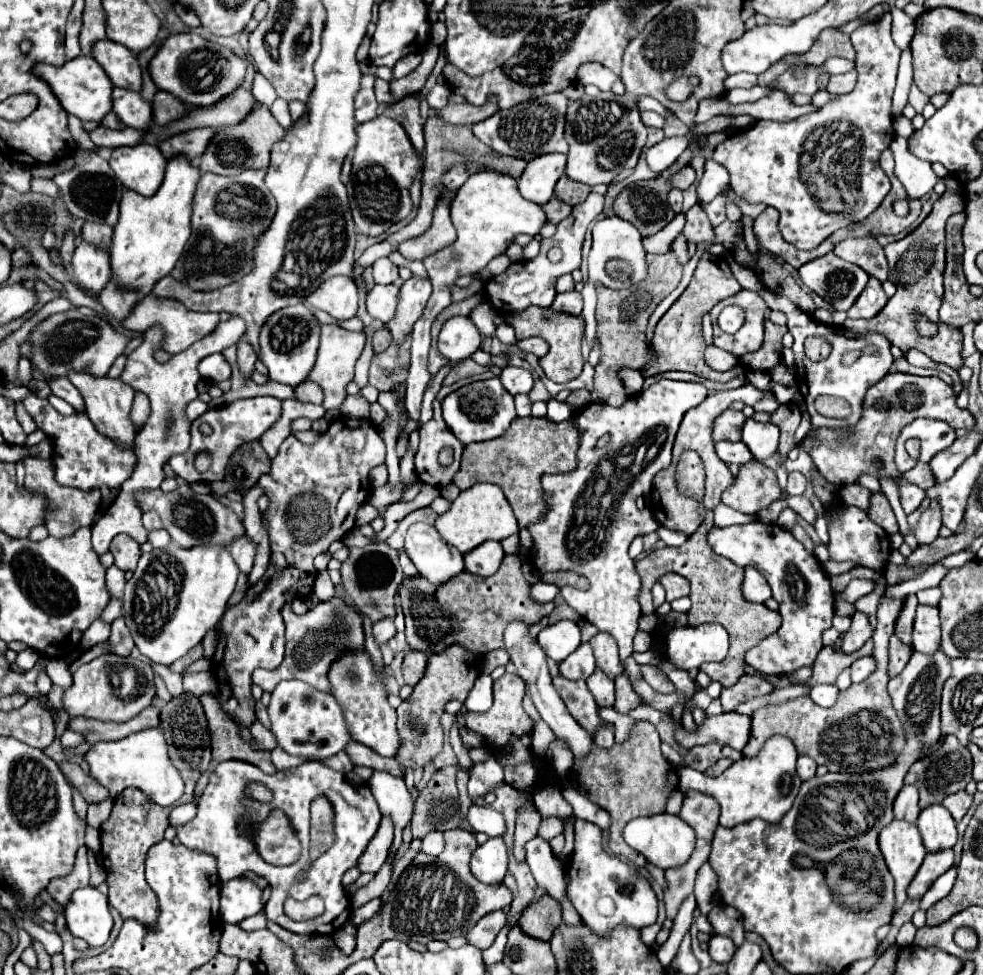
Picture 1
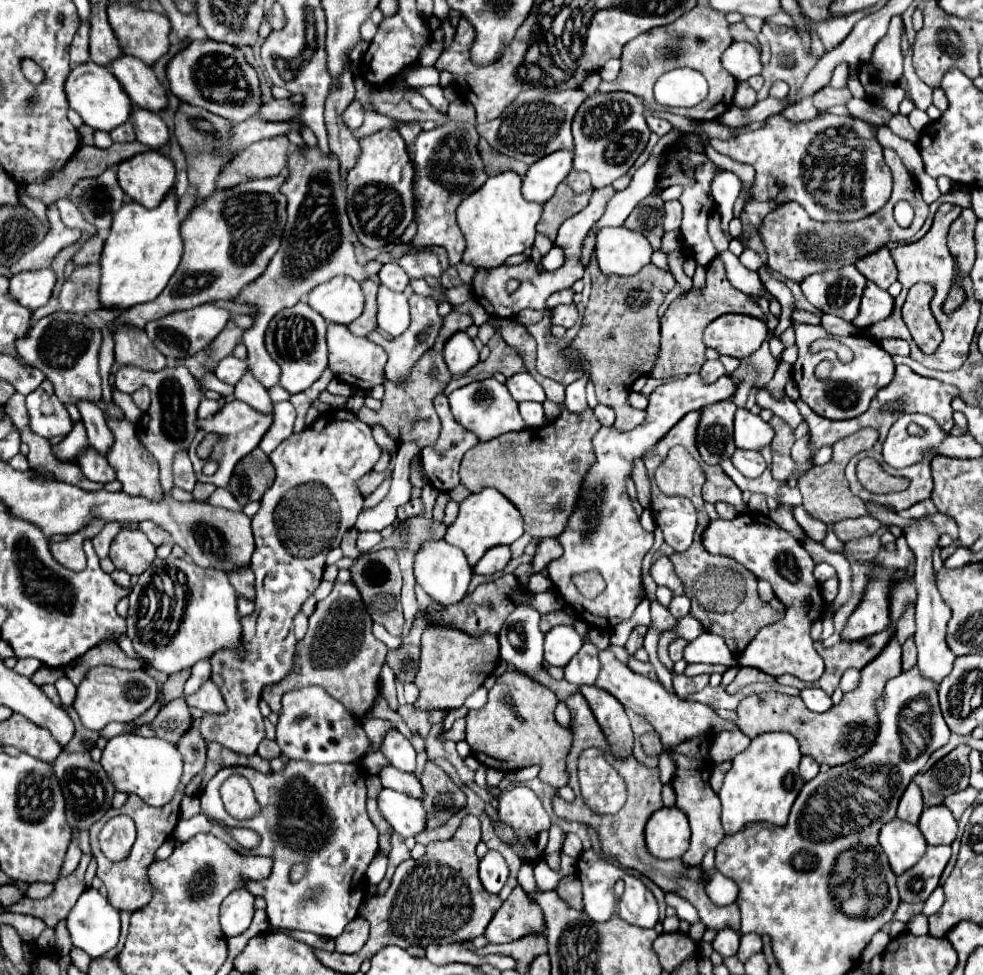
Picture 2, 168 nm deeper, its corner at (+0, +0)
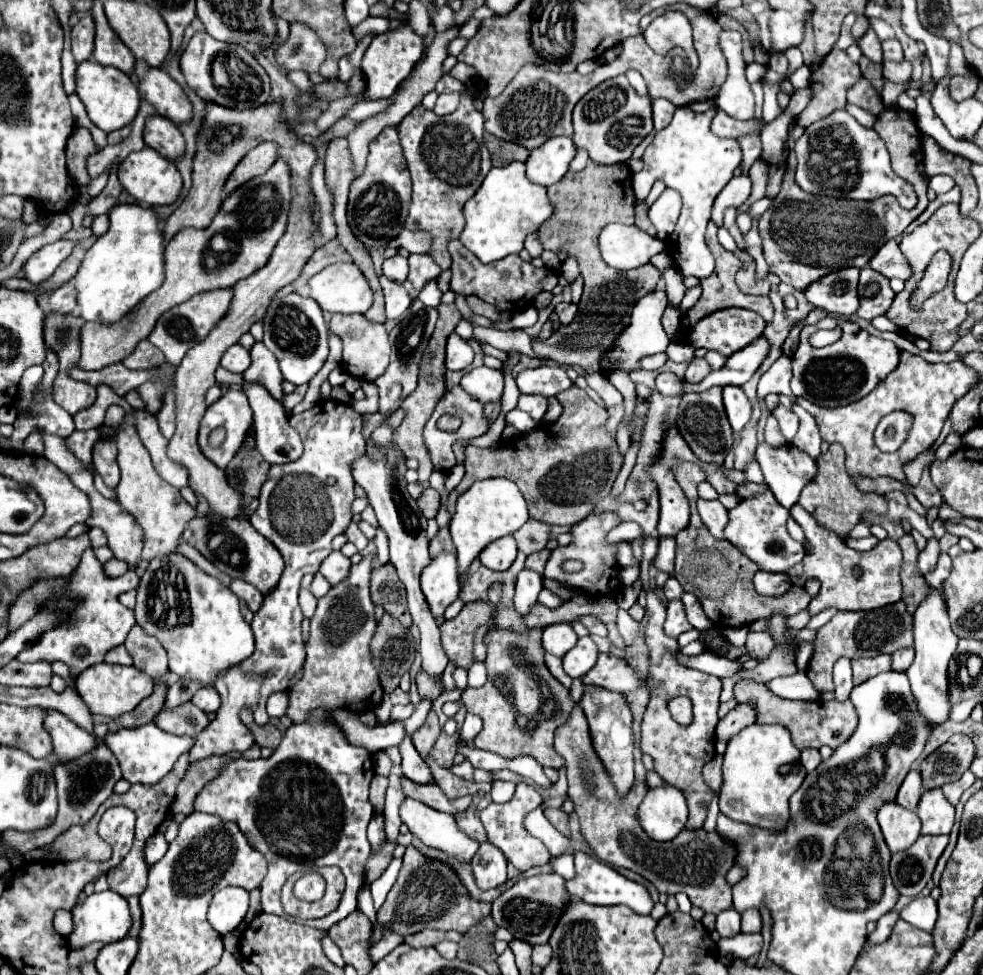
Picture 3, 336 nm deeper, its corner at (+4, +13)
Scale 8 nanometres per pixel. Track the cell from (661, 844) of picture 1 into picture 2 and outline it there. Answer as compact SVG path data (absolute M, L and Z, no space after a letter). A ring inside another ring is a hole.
M677 807L655 811L645 827L645 845L657 859L679 859L689 849L689 821Z

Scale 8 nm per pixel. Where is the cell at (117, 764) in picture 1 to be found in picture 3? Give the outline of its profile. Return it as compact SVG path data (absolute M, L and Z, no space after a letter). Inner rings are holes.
M153 722L145 724L141 728L121 728L115 734L107 734L105 742L107 742L109 750L115 754L115 758L119 760L121 770L123 770L123 778L131 784L135 784L135 782L157 784L173 770L177 758L193 748L193 738L173 736L173 734L157 728Z

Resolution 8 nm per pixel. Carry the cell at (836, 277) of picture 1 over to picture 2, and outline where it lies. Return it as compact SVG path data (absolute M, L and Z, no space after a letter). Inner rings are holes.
M843 265L837 271L809 275L801 281L801 289L811 305L823 313L833 313L851 321L859 311L861 293L867 279L855 265Z

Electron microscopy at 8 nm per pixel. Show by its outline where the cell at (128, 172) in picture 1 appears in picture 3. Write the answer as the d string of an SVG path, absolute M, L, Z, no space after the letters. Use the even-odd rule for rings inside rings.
M143 148L141 152L131 152L119 166L119 182L121 186L139 202L147 206L169 206L173 204L183 188L181 174L173 162L157 156L153 148Z

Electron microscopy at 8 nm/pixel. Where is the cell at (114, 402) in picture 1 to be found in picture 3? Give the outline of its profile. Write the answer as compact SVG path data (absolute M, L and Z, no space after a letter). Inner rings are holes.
M135 426L126 427L118 433L117 448L119 448L117 462L121 468L121 482L115 488L117 502L121 504L121 508L125 508L135 518L135 522L143 530L143 552L137 562L137 566L143 566L143 564L151 562L153 558L173 554L181 542L179 538L181 538L183 530L187 528L189 520L193 516L197 516L197 512L181 498L177 488L167 484L155 472L155 468L151 466L151 456L147 452L147 448L141 444Z

